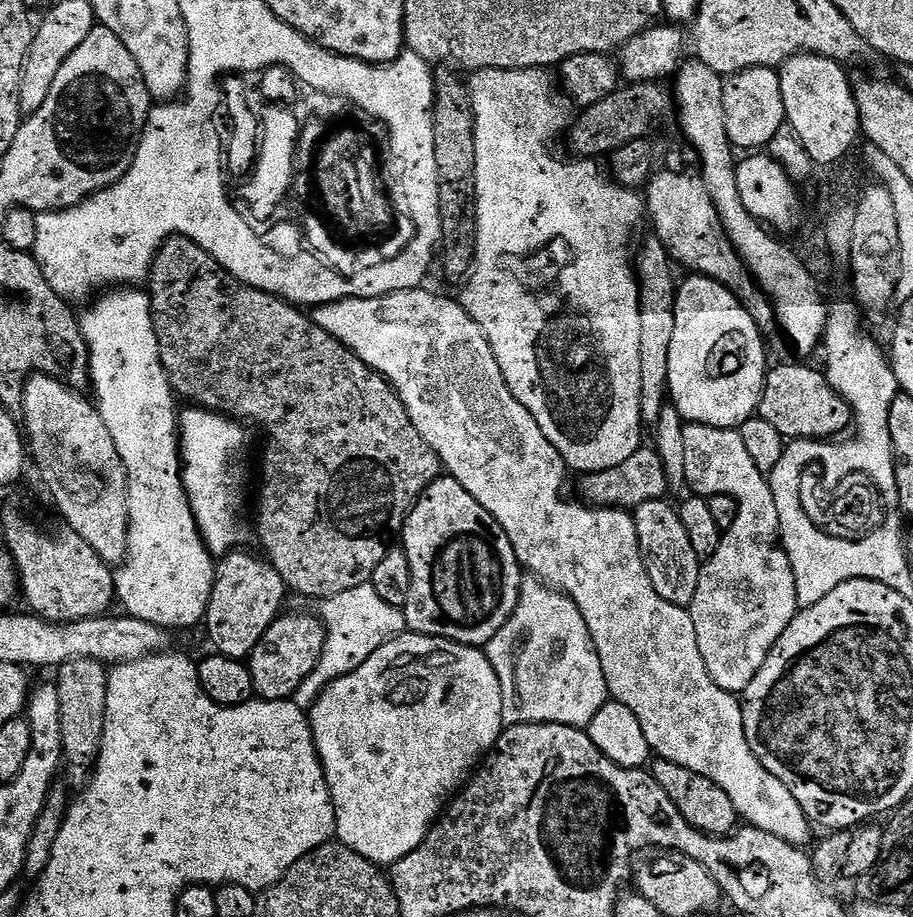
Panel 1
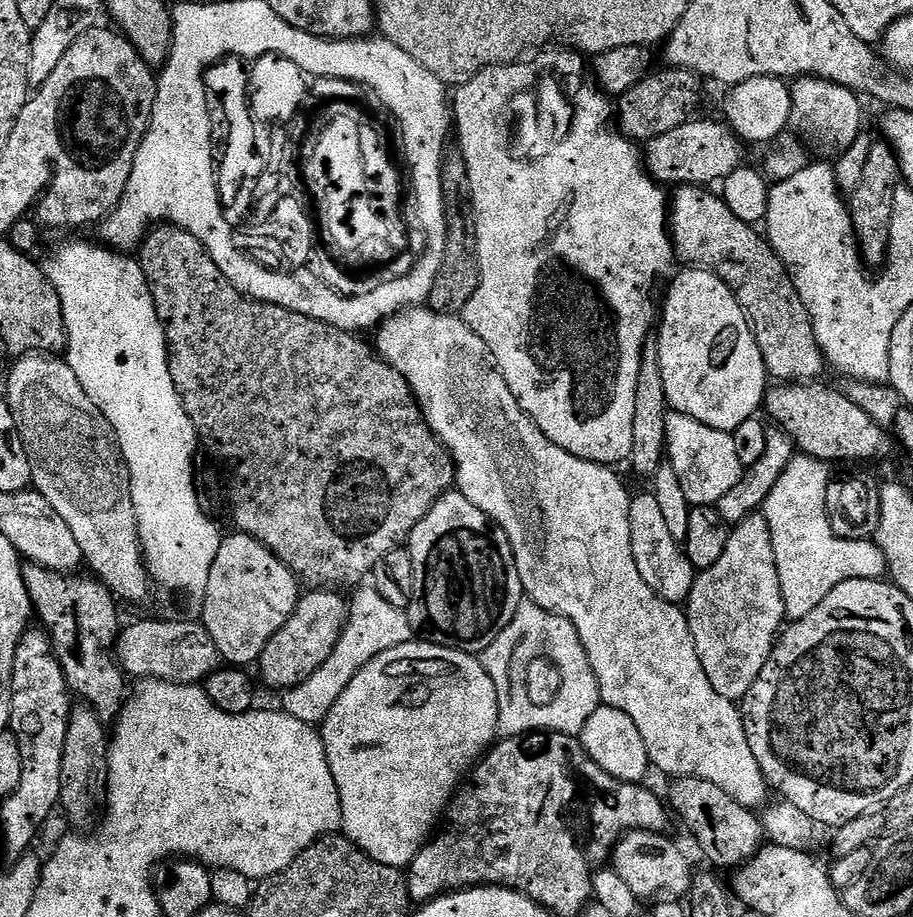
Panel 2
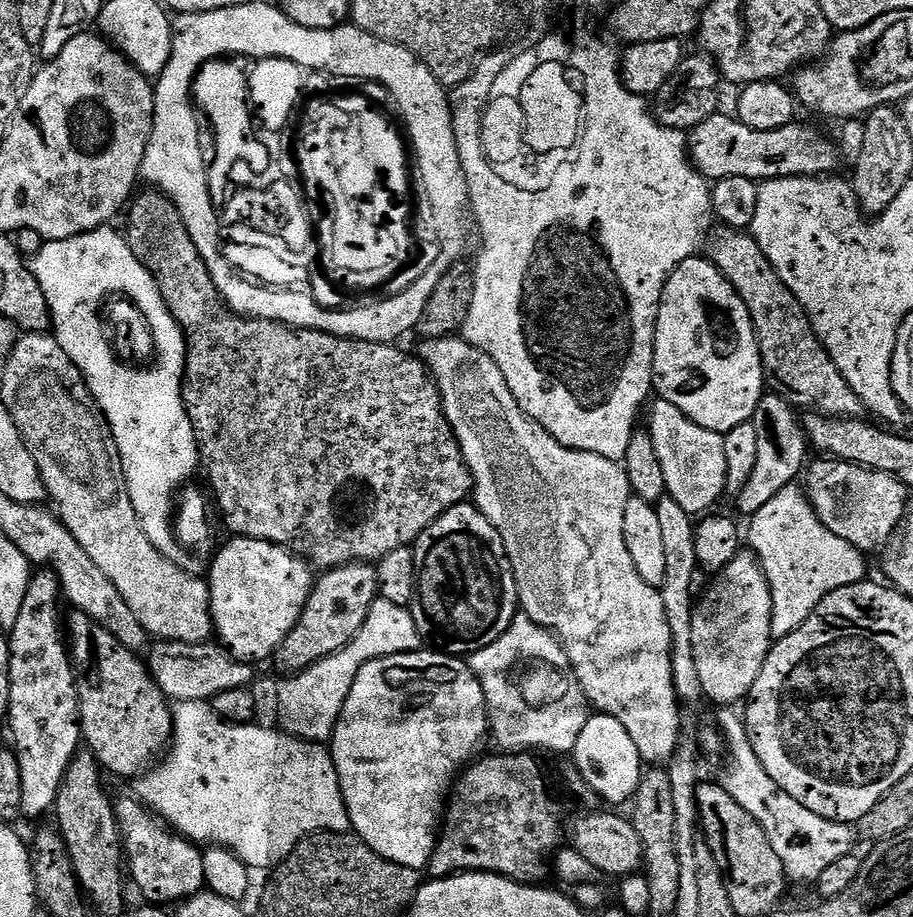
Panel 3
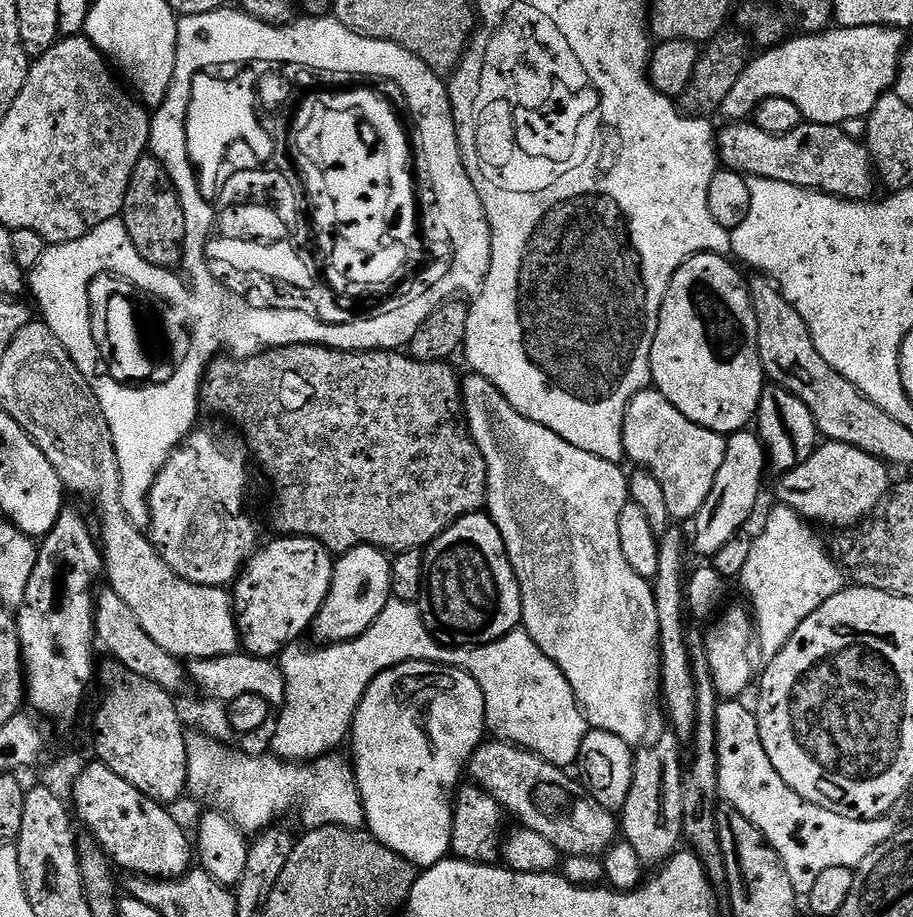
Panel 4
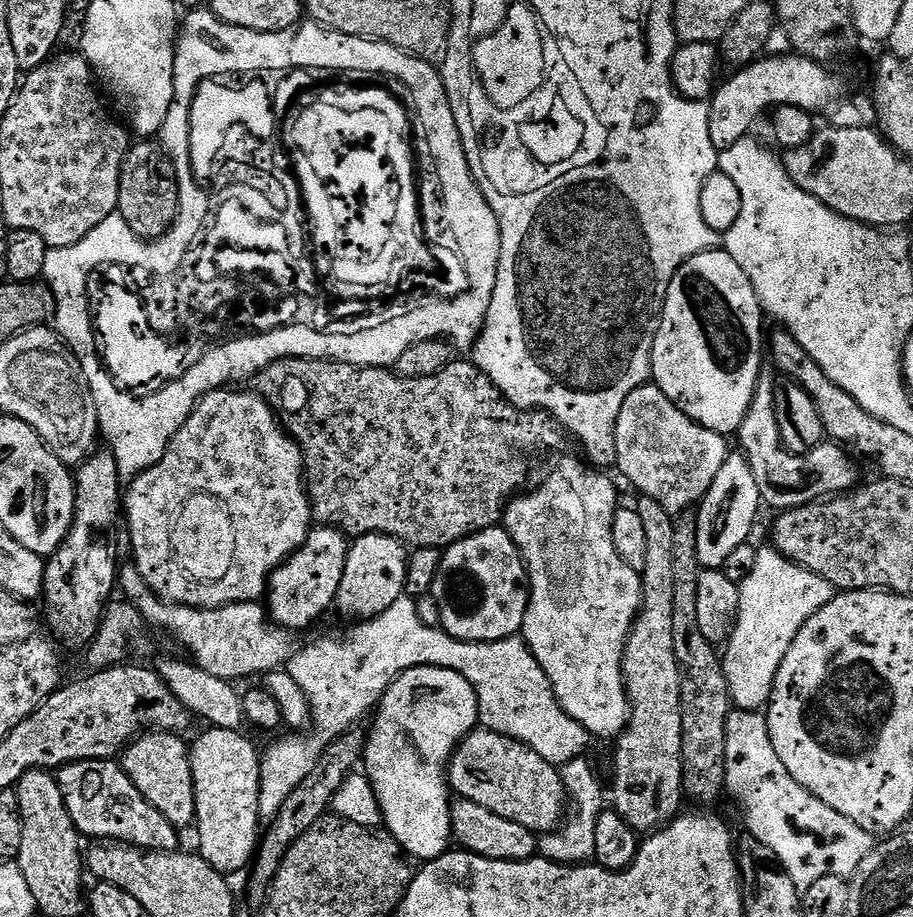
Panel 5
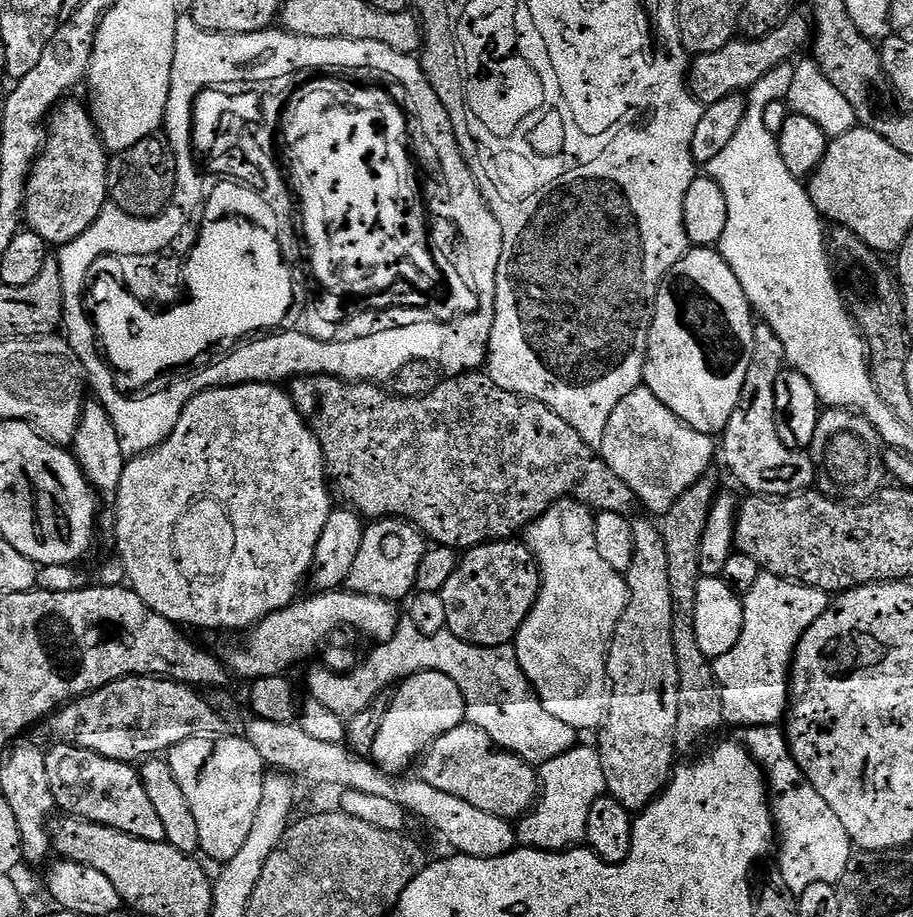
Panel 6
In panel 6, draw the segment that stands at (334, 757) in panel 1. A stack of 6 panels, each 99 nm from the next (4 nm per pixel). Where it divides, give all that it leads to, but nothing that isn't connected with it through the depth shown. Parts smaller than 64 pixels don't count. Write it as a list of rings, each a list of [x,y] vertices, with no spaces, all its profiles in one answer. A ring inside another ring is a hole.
[[[417,672],[403,681],[396,691],[396,697],[391,697],[382,730],[378,730],[370,756],[379,768],[393,774],[404,774],[412,763],[415,765],[418,758],[427,753],[435,740],[465,723],[466,705],[460,688],[441,672]]]

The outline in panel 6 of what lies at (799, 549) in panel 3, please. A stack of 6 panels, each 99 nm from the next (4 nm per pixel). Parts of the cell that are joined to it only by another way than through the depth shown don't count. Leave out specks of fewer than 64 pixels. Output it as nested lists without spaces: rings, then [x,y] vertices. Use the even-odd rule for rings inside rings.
[[[762,574],[758,582],[743,593],[742,599],[745,612],[743,636],[730,654],[722,654],[714,662],[716,681],[724,695],[724,719],[729,725],[742,724],[745,729],[779,725],[790,707],[790,673],[794,653],[807,631],[830,607],[830,596],[821,588],[811,588],[808,584],[786,580],[783,576]]]

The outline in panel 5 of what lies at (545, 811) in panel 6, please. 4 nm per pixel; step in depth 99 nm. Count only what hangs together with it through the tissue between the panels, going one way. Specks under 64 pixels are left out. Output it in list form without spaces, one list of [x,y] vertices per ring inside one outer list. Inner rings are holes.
[[[588,758],[571,760],[560,768],[560,777],[568,795],[566,815],[555,832],[545,832],[539,837],[538,852],[543,859],[555,864],[579,866],[591,864],[596,859],[594,826],[598,826],[600,813],[606,808],[606,788],[600,785],[600,776],[592,769]]]

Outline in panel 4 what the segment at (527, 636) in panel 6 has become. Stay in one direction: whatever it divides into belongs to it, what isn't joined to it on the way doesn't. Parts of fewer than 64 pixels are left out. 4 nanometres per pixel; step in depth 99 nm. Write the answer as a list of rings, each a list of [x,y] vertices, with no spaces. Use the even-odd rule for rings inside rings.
[[[468,374],[463,377],[460,386],[460,398],[462,401],[462,415],[468,425],[468,432],[472,435],[472,441],[478,446],[478,450],[482,454],[482,458],[486,462],[486,470],[488,471],[488,499],[486,501],[487,515],[491,516],[494,526],[498,526],[498,534],[502,534],[502,542],[506,546],[506,554],[510,558],[510,566],[514,570],[514,574],[518,578],[518,586],[520,587],[520,597],[522,598],[522,606],[524,607],[524,615],[522,617],[522,628],[530,634],[530,638],[534,638],[534,642],[538,642],[538,646],[542,650],[542,654],[546,654],[553,660],[562,670],[562,674],[566,674],[566,682],[570,682],[570,686],[574,690],[577,702],[580,703],[580,710],[584,713],[585,720],[588,721],[588,727],[592,730],[606,730],[610,734],[618,734],[618,738],[622,738],[622,742],[633,746],[639,745],[645,739],[644,735],[648,732],[648,715],[651,714],[651,704],[658,700],[661,695],[660,687],[660,644],[659,644],[659,622],[657,607],[655,606],[655,594],[653,585],[649,581],[643,580],[638,574],[634,574],[634,570],[630,566],[630,562],[626,562],[625,556],[622,554],[622,541],[618,539],[618,514],[622,514],[622,506],[626,506],[630,502],[628,494],[628,476],[623,472],[623,467],[614,462],[606,462],[606,458],[598,458],[594,454],[586,454],[586,450],[578,450],[578,446],[570,446],[570,442],[566,442],[562,438],[558,438],[558,434],[554,434],[554,430],[546,430],[546,426],[538,426],[538,422],[530,422],[530,418],[526,418],[522,414],[518,414],[514,410],[514,406],[510,406],[510,402],[506,402],[506,398],[499,392],[491,382],[484,376]]]

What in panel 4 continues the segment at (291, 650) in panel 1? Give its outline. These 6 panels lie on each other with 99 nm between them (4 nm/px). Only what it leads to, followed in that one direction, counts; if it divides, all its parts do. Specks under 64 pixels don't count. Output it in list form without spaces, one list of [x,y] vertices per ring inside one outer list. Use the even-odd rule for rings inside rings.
[[[363,544],[343,553],[332,565],[332,581],[322,610],[318,610],[312,624],[311,635],[316,635],[321,645],[341,644],[362,635],[386,610],[392,595],[392,562],[382,548]]]

